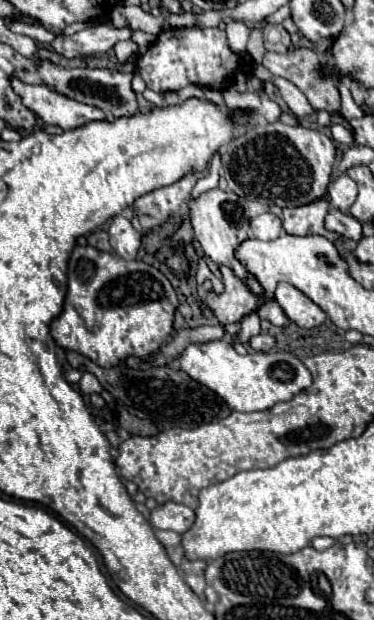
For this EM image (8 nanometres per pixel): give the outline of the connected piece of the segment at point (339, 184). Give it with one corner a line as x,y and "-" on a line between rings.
340,175
336,181
332,181
328,189
332,207
338,207
342,213
348,213
348,209
356,201
356,195
358,195
358,187
348,175

